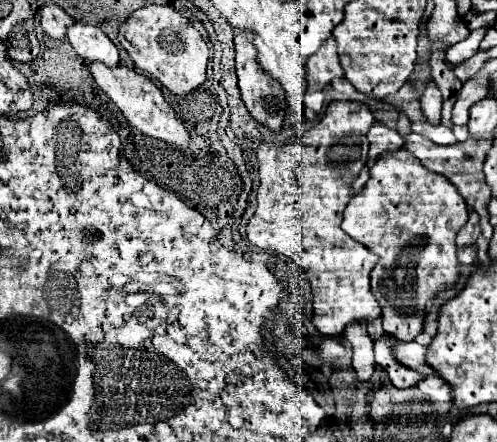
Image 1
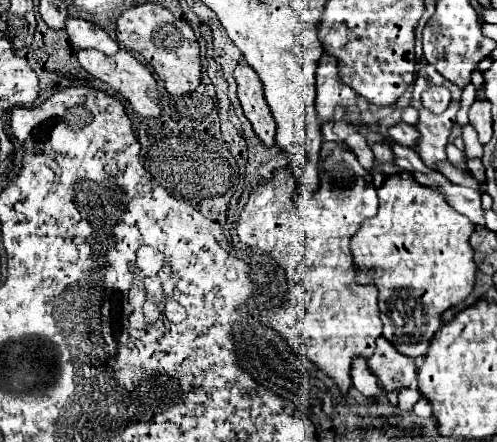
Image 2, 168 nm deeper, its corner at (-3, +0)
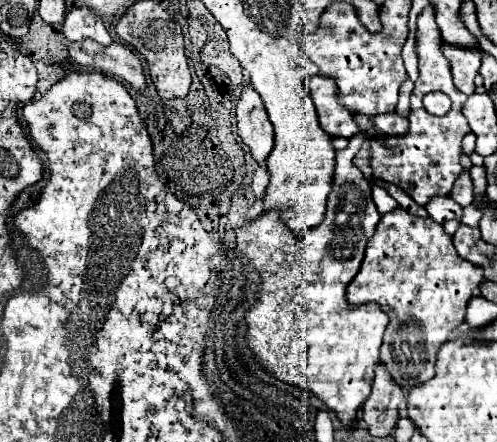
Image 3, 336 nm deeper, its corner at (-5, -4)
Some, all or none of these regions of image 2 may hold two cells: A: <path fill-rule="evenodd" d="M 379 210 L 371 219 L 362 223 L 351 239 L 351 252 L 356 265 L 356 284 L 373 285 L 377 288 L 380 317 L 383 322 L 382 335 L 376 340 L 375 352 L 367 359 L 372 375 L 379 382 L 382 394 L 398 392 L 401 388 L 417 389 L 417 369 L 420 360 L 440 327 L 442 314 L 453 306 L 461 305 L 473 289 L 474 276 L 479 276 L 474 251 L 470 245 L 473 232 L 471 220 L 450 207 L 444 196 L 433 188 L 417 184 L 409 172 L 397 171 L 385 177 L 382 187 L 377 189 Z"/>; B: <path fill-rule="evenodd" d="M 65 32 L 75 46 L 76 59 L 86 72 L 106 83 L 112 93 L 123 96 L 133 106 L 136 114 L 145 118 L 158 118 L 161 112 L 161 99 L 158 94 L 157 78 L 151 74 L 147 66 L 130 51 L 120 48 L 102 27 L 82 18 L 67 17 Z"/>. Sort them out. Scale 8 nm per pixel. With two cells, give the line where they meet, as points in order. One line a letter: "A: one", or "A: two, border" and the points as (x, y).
A: two, border (380, 335), (400, 354), (418, 360)
B: two, border (120, 48), (109, 55), (92, 47), (78, 48), (76, 50)

